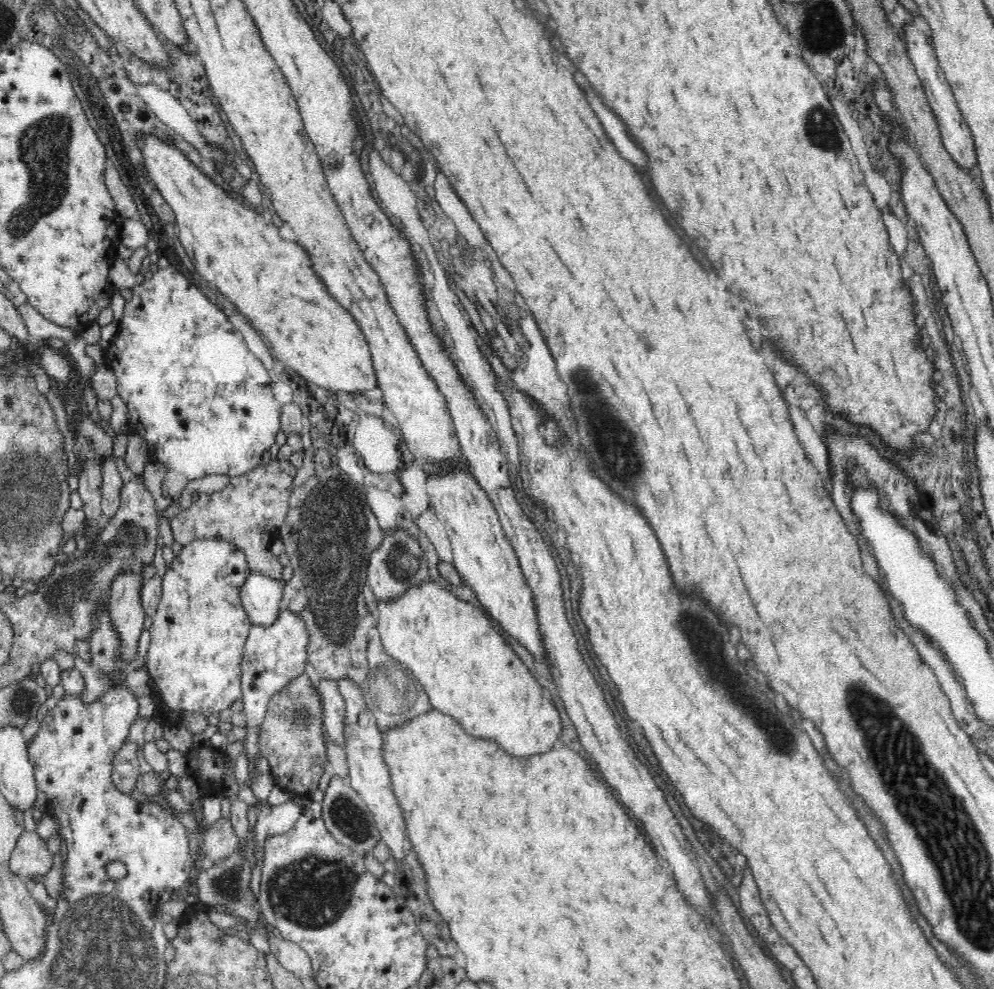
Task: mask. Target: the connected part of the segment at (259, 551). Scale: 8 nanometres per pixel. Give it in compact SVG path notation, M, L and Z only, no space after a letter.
M274 458L268 464L260 463L243 476L232 477L228 488L223 488L222 492L204 493L202 504L191 504L186 510L186 528L174 528L180 524L176 524L176 518L172 518L173 539L187 545L197 539L224 537L246 551L247 563L252 573L282 580L283 568L278 562L279 557L268 550L271 547L270 542L274 541L272 536L285 521L296 471L290 461L278 461Z

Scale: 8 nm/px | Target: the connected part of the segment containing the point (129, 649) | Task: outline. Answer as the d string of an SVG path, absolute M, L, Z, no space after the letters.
M120 571L113 576L108 597L111 622L120 635L122 653L129 663L136 656L146 615L140 598L142 586L142 575L134 571Z

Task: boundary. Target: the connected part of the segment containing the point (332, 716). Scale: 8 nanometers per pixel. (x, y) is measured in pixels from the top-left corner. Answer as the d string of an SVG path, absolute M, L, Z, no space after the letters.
M320 680L315 686L318 687L322 695L322 703L324 703L326 736L344 748L345 702L338 692L338 683L334 680Z

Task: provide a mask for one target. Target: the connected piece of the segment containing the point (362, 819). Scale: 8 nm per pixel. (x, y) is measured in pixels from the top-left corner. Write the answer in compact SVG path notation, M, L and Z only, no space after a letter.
M332 776L322 802L322 818L327 830L332 833L338 843L344 844L351 853L371 853L381 841L380 831L376 829L376 821L362 798L351 788L348 778Z

